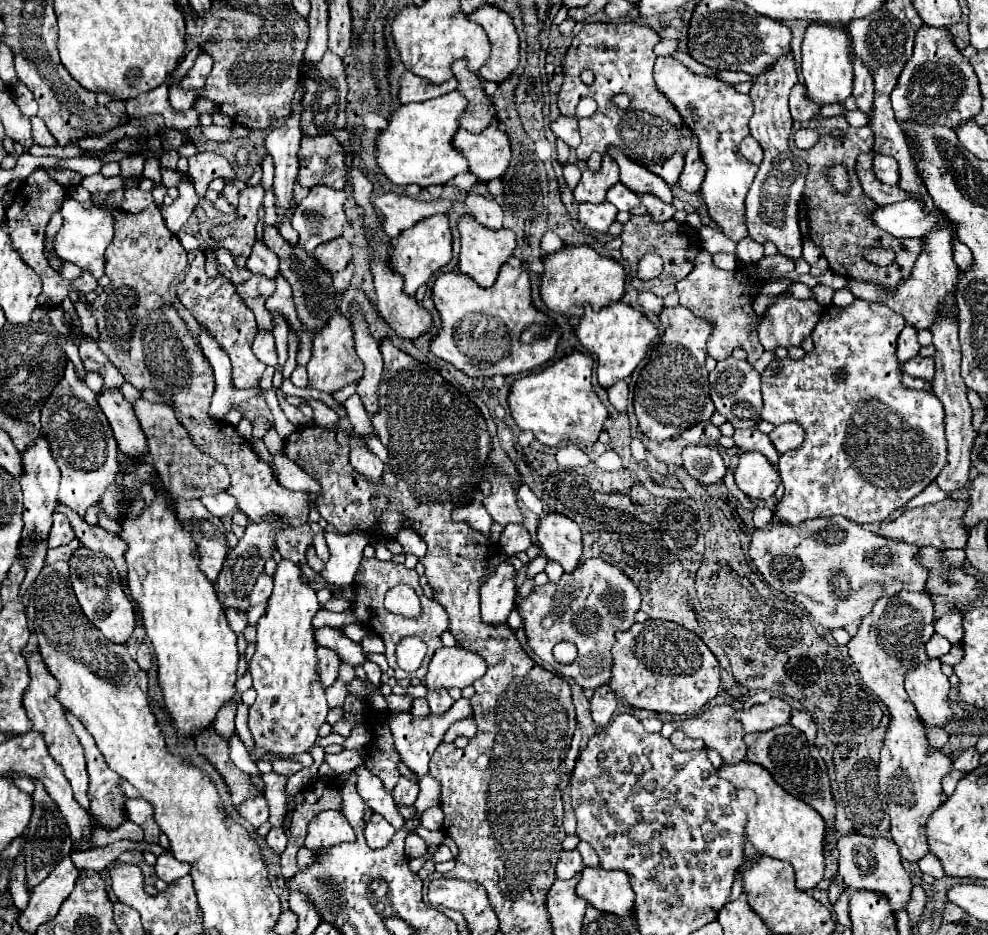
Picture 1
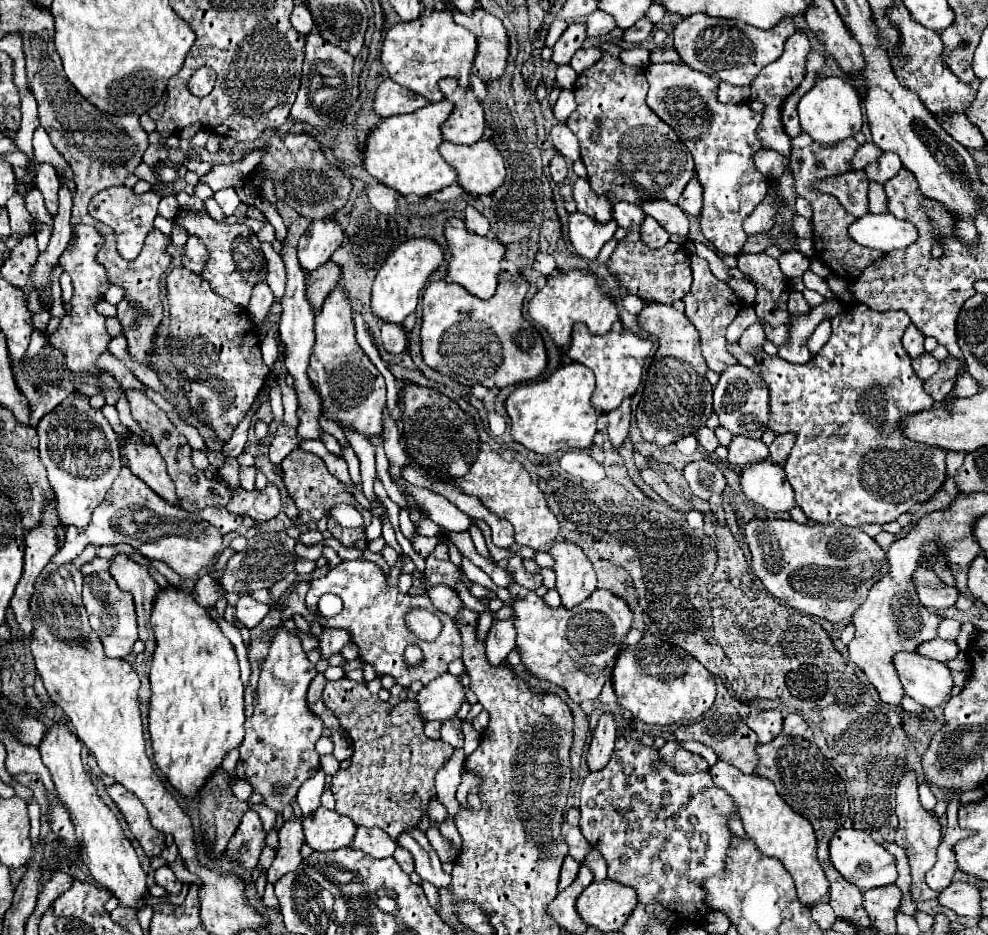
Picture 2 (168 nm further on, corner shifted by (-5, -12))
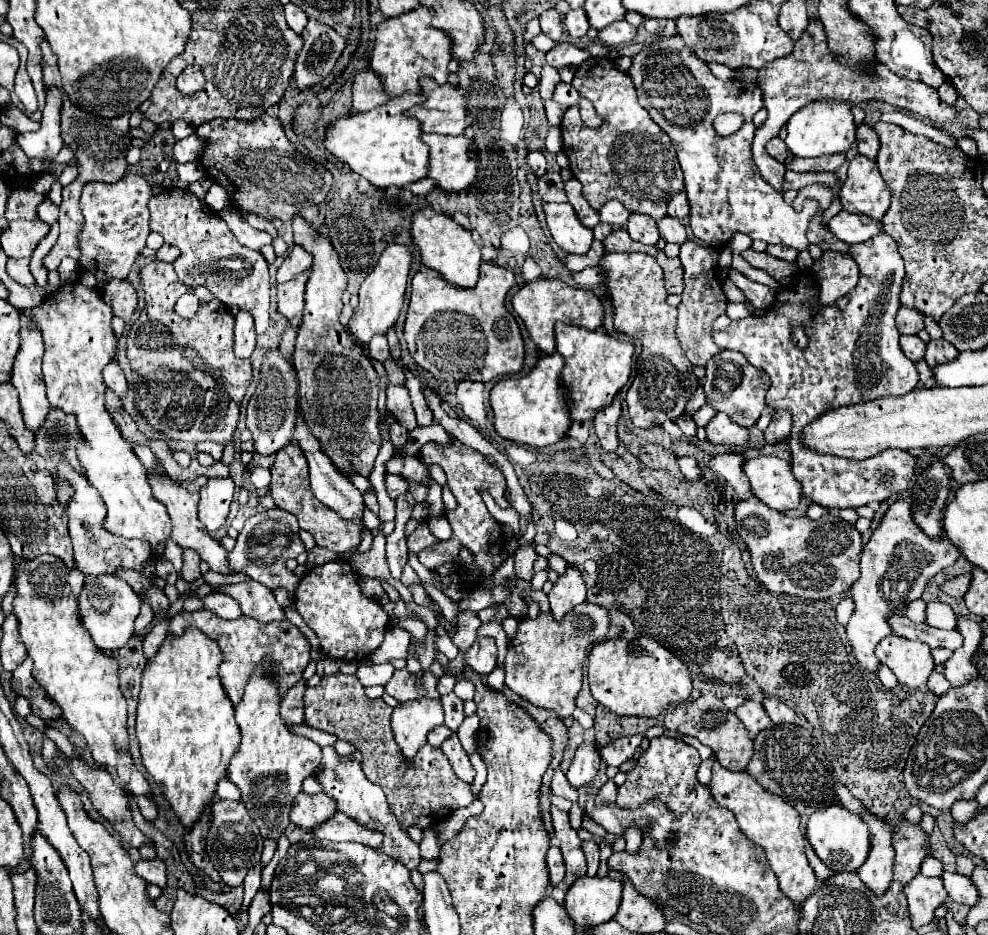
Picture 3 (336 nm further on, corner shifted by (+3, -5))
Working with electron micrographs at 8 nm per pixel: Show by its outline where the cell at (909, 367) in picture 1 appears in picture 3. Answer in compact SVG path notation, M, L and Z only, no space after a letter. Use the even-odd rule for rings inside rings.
M901 335L901 349L911 361L919 361L925 353L925 343L917 335Z

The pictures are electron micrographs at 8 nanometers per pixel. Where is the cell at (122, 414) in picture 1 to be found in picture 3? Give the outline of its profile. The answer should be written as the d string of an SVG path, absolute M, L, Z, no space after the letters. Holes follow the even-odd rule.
M159 463L159 469L157 473L147 473L149 475L149 483L151 483L151 489L153 489L153 495L167 507L167 513L171 517L171 539L181 545L181 547L189 547L189 549L195 549L199 553L199 557L203 561L209 563L209 567L213 571L219 571L219 573L225 573L225 575L233 575L235 571L229 567L229 561L227 561L227 549L221 547L221 543L217 539L213 539L209 535L209 531L205 531L205 527L201 527L201 521L197 519L197 503L199 503L199 493L189 493L187 489L183 489L181 485L177 485L167 473L165 469L161 467Z

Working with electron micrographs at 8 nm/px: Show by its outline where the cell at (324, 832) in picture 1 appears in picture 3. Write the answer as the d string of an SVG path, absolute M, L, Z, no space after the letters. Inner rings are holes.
M299 793L293 799L293 807L291 807L291 823L295 823L297 827L311 831L317 823L329 819L329 815L335 813L335 803L333 799L329 799L329 795L325 793L317 793L317 795L309 795L309 793Z

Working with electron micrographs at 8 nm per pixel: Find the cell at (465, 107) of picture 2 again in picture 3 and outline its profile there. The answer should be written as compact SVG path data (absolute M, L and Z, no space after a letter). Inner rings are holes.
M421 77L419 85L425 101L413 105L405 115L417 119L423 133L463 135L467 127L465 97L453 85L437 85L427 77Z

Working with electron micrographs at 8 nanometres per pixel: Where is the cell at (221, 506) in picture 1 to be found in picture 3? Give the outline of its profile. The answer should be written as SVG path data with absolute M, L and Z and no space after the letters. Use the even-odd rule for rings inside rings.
M231 477L227 479L209 479L199 495L199 519L201 523L207 527L207 531L217 531L227 515L229 515L229 507L231 507L231 499L233 499L233 491L235 491L235 483Z

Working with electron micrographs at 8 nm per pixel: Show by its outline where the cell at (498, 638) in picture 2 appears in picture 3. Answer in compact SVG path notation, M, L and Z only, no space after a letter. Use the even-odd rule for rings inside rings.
M481 637L465 653L465 667L487 677L497 667L497 645L493 637Z

